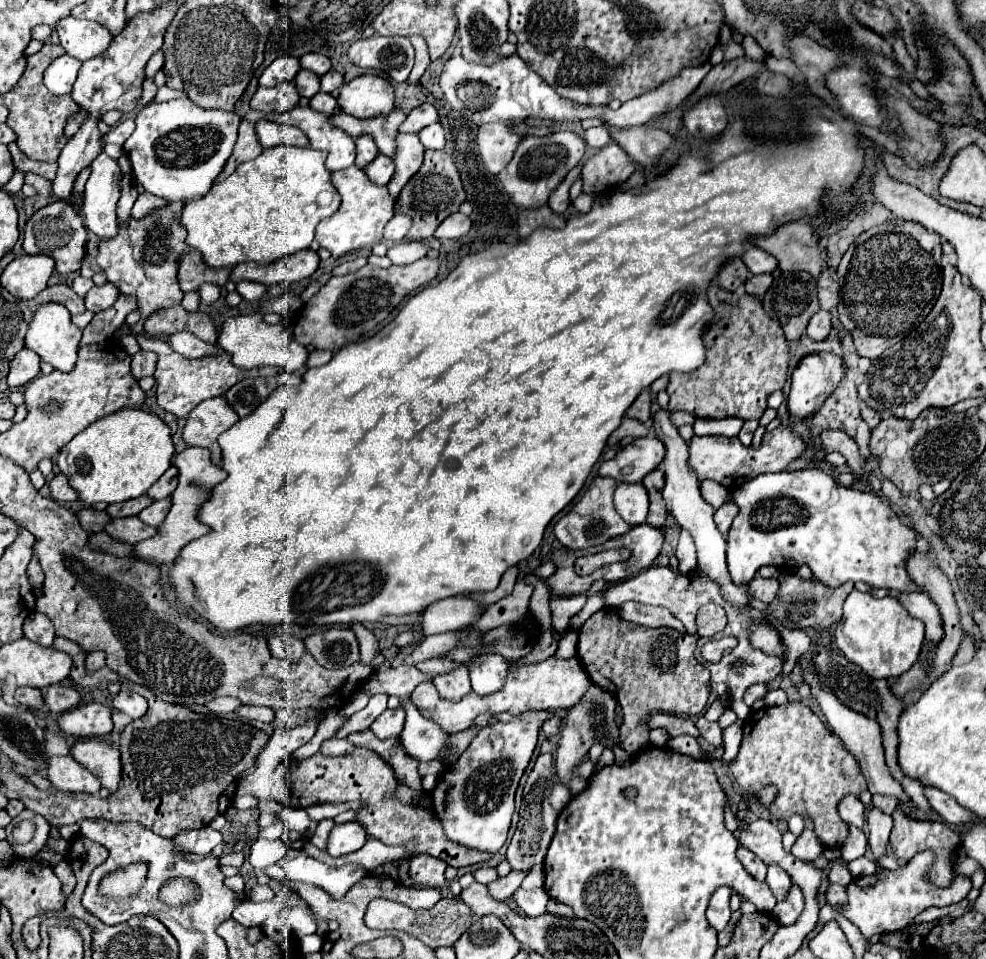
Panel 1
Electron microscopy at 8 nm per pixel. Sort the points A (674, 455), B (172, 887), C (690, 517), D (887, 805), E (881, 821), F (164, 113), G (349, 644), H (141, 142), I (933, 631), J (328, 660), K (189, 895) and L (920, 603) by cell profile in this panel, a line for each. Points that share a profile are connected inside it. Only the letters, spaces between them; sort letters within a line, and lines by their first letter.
A C
B K
D
E
F H
G J
I L

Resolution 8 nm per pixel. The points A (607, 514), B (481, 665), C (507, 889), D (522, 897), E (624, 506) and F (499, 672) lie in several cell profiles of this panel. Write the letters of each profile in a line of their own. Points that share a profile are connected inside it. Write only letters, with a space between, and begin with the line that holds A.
A
B F
C
D
E

